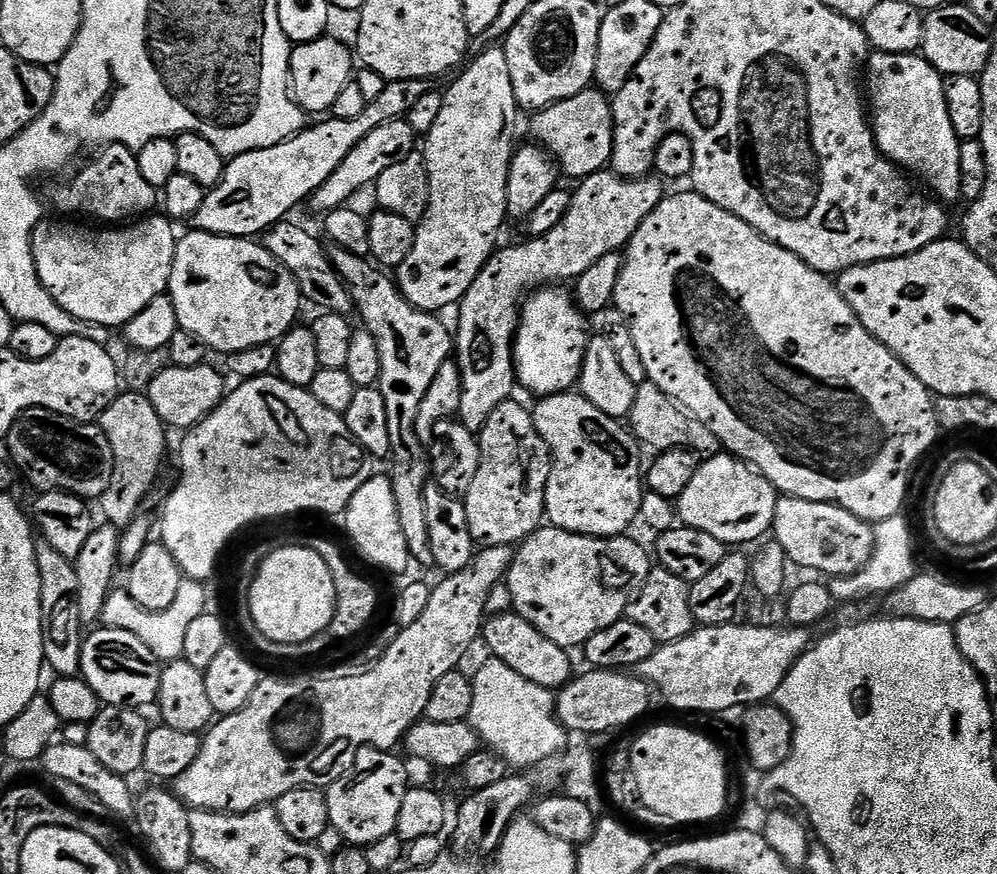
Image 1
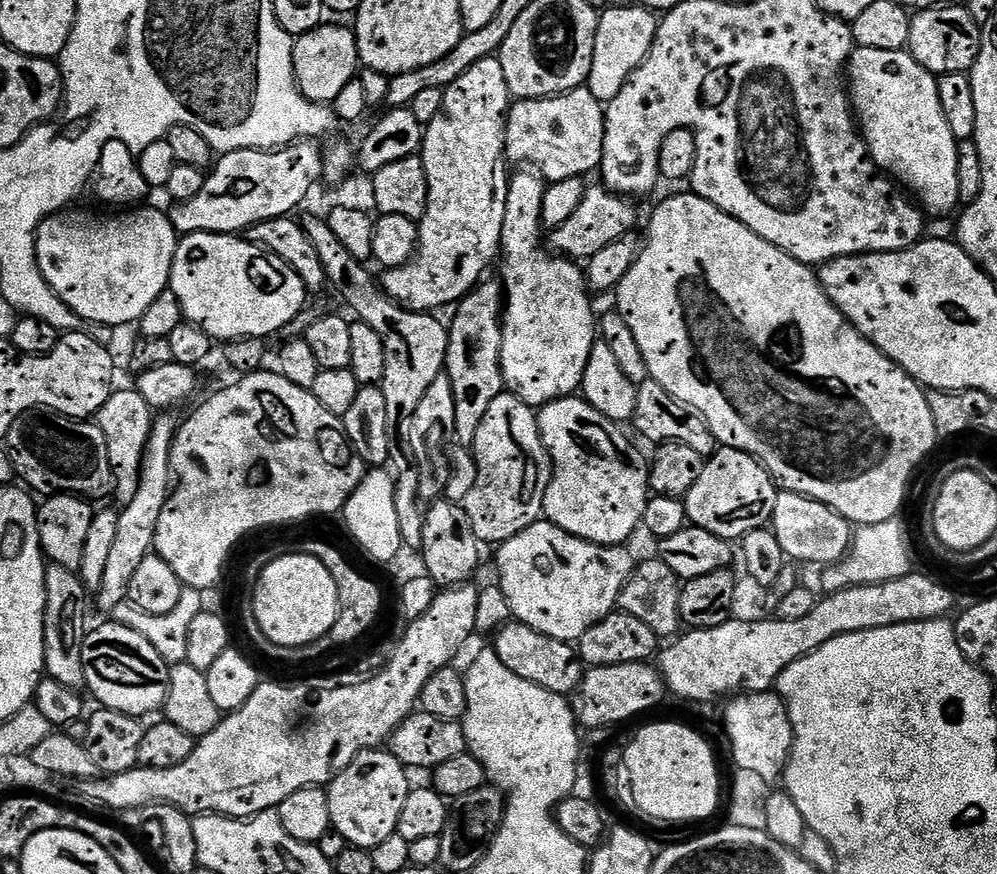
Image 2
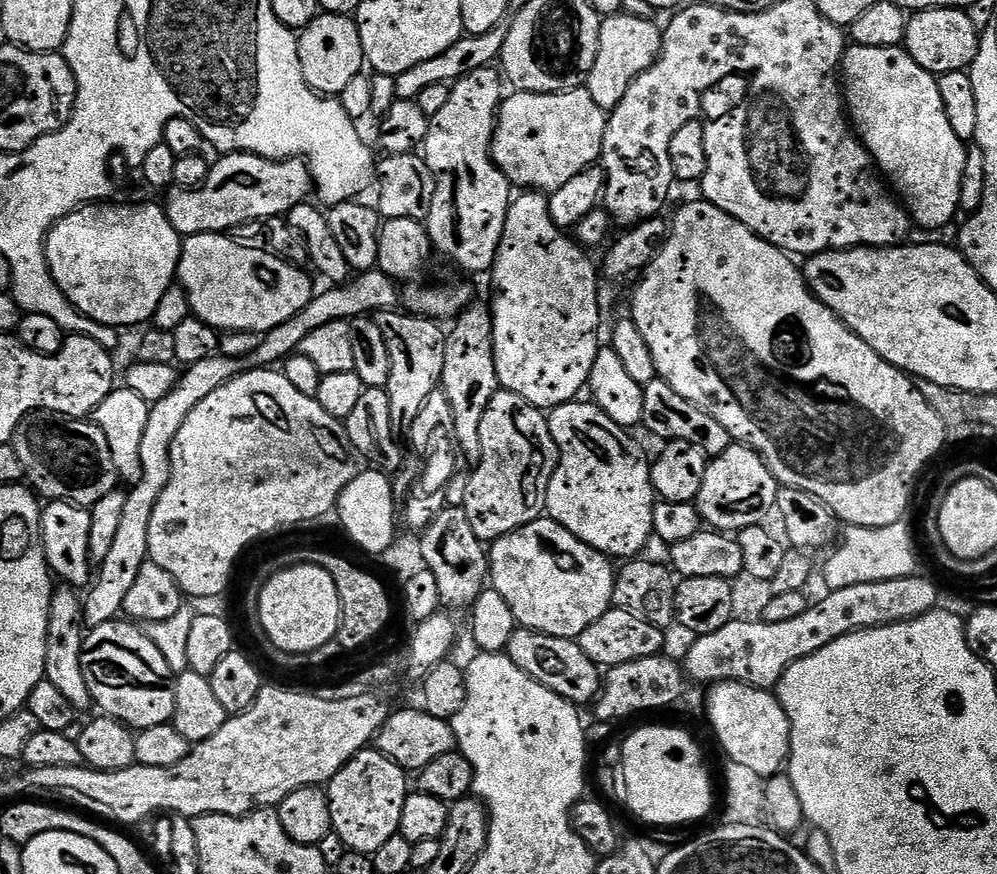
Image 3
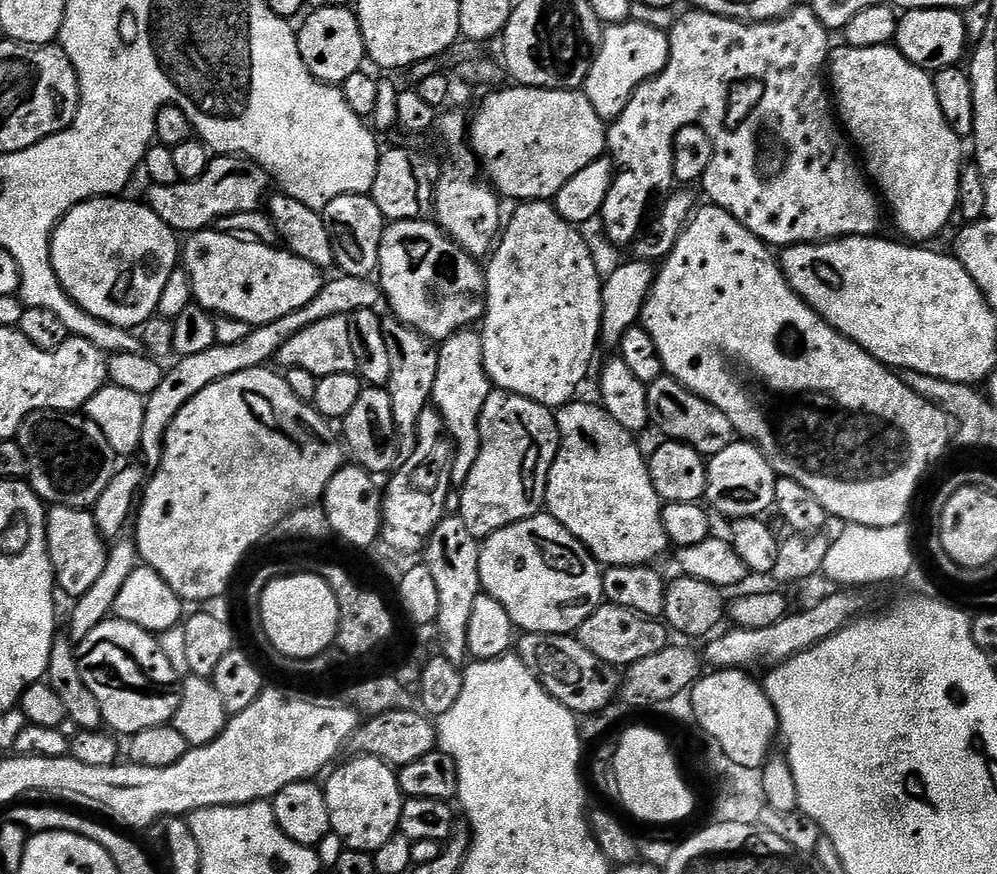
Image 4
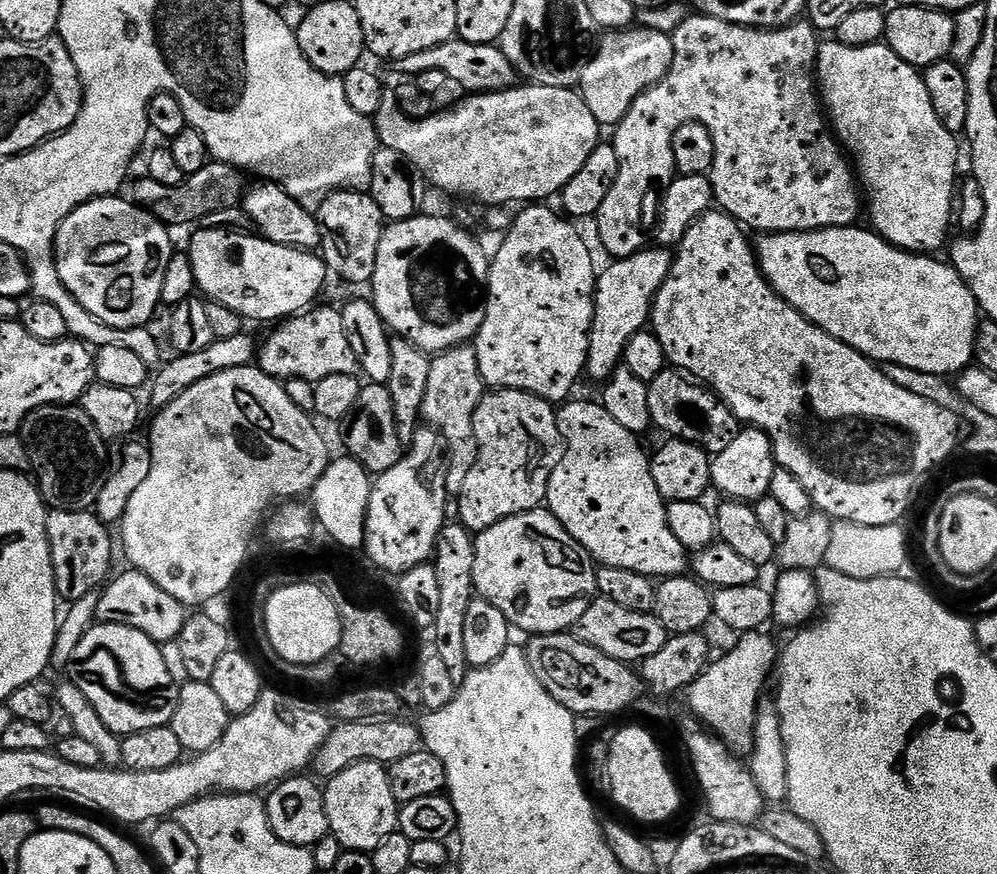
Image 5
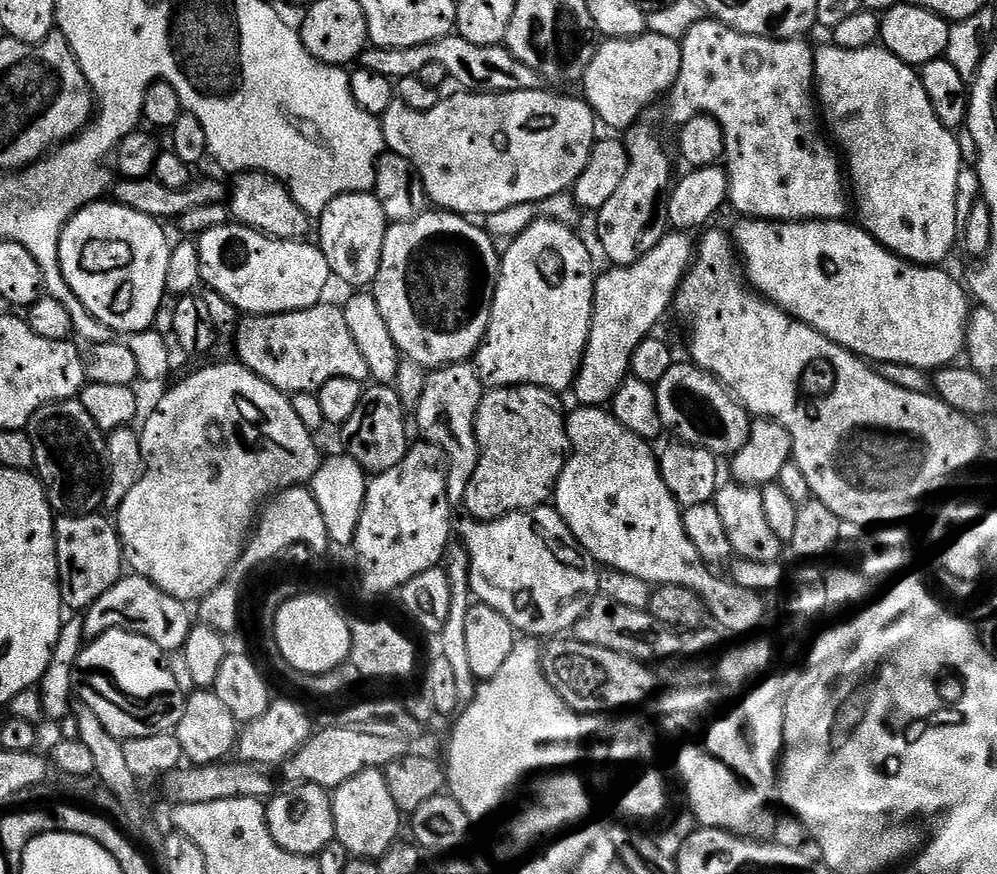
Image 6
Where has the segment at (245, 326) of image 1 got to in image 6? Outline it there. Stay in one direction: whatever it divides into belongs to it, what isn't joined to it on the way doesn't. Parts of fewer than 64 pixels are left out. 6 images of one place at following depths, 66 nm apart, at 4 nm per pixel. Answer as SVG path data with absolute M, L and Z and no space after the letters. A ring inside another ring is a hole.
M229 222L206 230L198 238L200 261L202 262L201 281L212 288L222 298L226 298L240 313L250 316L273 316L279 312L297 312L313 308L325 299L324 291L328 280L333 279L332 267L326 262L322 250L315 243L304 240L273 240L265 232L256 232L244 224Z

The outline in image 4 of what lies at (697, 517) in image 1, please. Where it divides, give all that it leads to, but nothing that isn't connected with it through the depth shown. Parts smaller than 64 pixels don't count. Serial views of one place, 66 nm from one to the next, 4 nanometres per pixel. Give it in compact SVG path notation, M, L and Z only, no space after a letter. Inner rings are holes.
M733 442L726 446L717 456L707 461L708 491L706 504L717 517L725 516L728 522L750 518L760 518L767 508L776 503L776 471L764 457L763 452L751 442Z

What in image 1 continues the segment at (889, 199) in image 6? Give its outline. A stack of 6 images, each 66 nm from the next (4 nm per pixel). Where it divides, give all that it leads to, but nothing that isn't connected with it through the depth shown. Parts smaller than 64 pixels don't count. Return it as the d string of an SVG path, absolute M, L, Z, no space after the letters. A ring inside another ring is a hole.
M873 51L866 65L866 100L870 105L870 123L880 153L897 168L907 170L913 177L921 176L929 184L927 187L945 205L952 206L952 203L957 203L960 200L958 154L961 140L954 134L954 126L950 126L950 114L946 111L944 77L939 70L920 54Z

